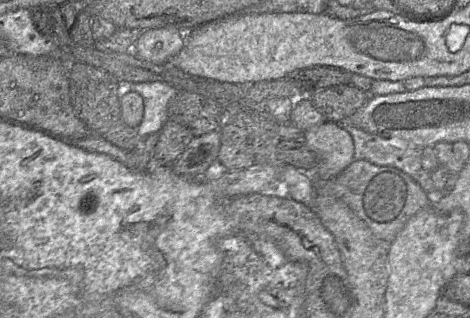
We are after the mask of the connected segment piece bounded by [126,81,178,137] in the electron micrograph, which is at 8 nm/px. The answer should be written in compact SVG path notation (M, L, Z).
M161 81L130 83L126 89L138 92L143 98L144 115L137 127L139 135L158 134L168 120L169 105L178 90Z

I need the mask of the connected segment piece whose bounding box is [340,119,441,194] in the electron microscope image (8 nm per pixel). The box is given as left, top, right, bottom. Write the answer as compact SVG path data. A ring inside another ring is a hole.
M340 122L354 142L355 160L366 160L378 166L390 166L410 175L427 194L441 194L434 189L431 173L422 166L423 148L399 138L384 138L350 123Z

